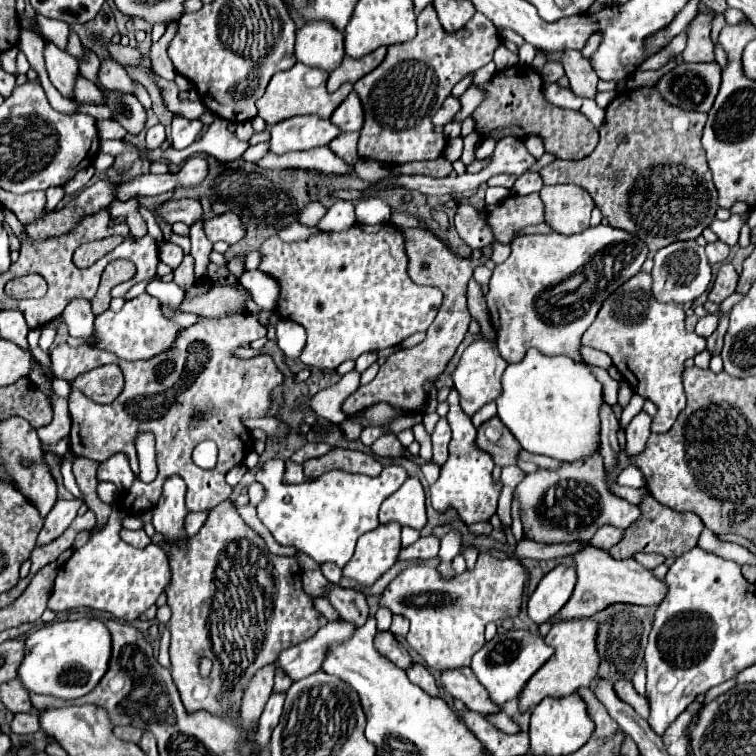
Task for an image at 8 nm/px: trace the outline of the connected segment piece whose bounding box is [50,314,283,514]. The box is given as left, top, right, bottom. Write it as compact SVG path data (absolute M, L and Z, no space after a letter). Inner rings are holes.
M243 314L243 316L235 316L235 318L201 318L199 324L181 330L181 334L175 340L171 350L167 350L151 360L137 360L137 362L111 360L113 356L109 352L103 352L103 350L87 344L77 346L77 348L73 348L67 343L58 345L50 352L51 366L53 366L53 374L57 378L63 378L71 384L68 408L71 420L73 420L73 428L77 428L77 432L79 432L79 438L75 438L77 442L73 442L73 438L71 438L71 454L77 458L89 458L89 460L97 460L97 462L107 460L109 456L113 456L117 452L127 454L131 470L137 476L135 482L131 484L131 488L121 494L121 502L129 502L129 514L143 514L143 512L151 510L158 503L165 480L173 474L177 474L185 480L185 486L187 486L185 504L187 504L189 512L207 510L207 508L213 508L219 502L227 500L231 496L233 488L225 482L225 474L235 464L241 464L245 454L251 448L251 436L249 436L247 428L241 424L241 416L249 416L249 418L265 416L265 412L269 410L269 404L271 404L271 390L283 382L283 376L277 370L277 366L273 364L271 356L255 356L249 360L241 360L241 358L233 356L233 350L237 346L245 346L247 340L255 340L265 334L267 334L267 330L251 314ZM105 364L117 364L121 368L121 372L125 376L125 388L113 404L103 406L103 404L95 404L90 398L84 398L83 393L73 387L73 380L79 374L85 374L85 372L105 366ZM183 374L187 374L185 376L187 382L183 386L177 386L177 382L181 382ZM139 430L151 430L157 438L155 448L157 448L159 474L151 484L145 484L139 480L139 466L137 466L137 454L135 454L135 442L133 442ZM203 440L213 440L219 448L217 466L211 470L203 470L203 468L195 466L191 460L193 448Z

